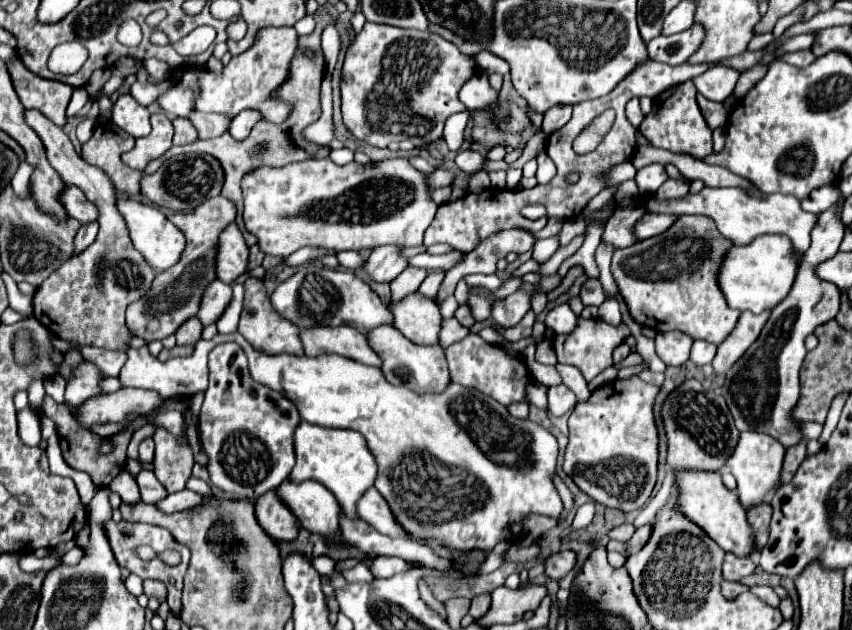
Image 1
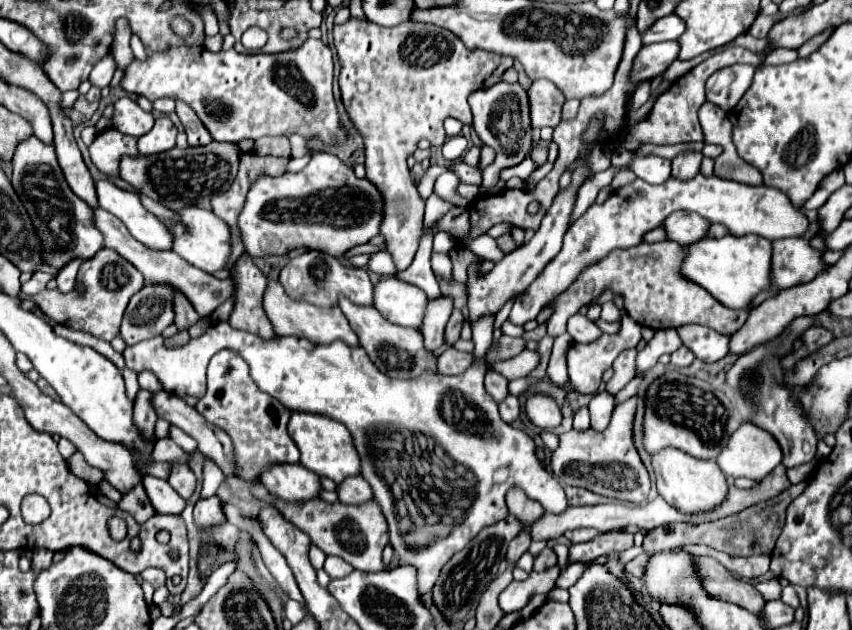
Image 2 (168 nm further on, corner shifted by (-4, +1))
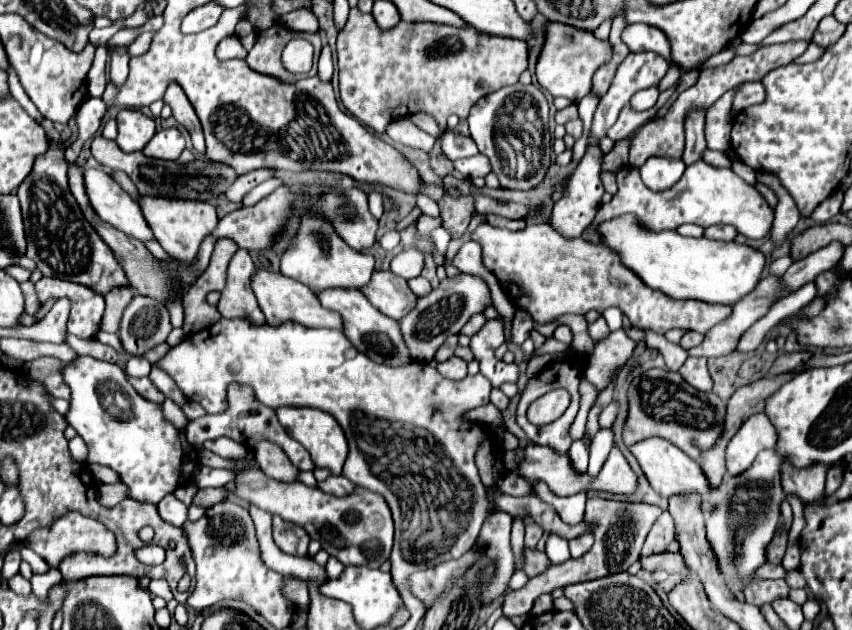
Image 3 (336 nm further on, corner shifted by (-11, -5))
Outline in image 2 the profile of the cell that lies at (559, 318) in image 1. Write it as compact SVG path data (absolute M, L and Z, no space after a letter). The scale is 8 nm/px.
M579 313L569 317L567 331L573 337L573 341L577 341L577 343L589 343L589 341L595 341L597 337L603 335L603 331L593 321L589 321L587 317L583 317Z

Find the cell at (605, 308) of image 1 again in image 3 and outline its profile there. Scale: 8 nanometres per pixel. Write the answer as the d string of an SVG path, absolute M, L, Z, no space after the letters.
M612 307L612 309L604 311L604 313L602 313L602 317L606 319L606 323L608 323L610 331L614 331L614 329L620 329L620 327L622 327L622 311L620 311L620 309Z

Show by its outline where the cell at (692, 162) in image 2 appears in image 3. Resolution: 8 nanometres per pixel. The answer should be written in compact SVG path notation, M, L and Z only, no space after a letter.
M692 111L686 117L686 149L682 161L686 165L692 165L702 159L706 149L708 147L704 139L704 111Z

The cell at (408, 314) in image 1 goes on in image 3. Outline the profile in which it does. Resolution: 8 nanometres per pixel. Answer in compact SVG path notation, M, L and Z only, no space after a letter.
M374 271L368 287L364 287L362 293L380 313L394 321L406 317L416 307L418 299L418 295L408 287L408 281L400 279L392 271Z

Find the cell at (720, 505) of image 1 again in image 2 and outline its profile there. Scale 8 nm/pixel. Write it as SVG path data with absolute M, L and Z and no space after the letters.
M661 449L651 455L657 493L683 513L703 513L721 505L727 497L727 479L713 459L693 459L677 449Z

